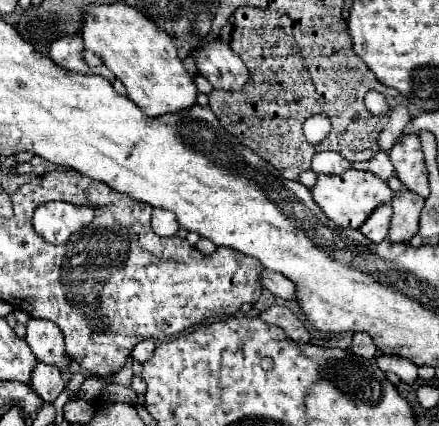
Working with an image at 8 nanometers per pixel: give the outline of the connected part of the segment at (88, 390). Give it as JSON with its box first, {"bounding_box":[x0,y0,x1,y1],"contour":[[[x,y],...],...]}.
{"bounding_box":[75,376,109,400],"contour":[[[91,376],[87,378],[81,388],[75,392],[75,398],[83,398],[83,400],[97,400],[97,396],[101,394],[101,390],[107,386],[109,382],[105,378],[97,378],[97,376]]]}

